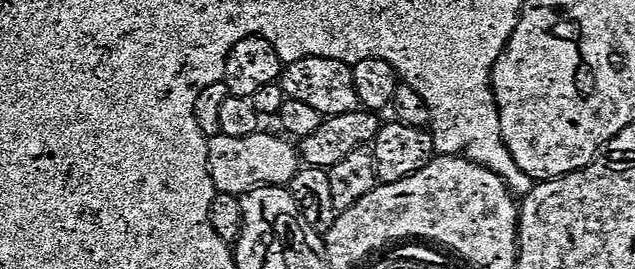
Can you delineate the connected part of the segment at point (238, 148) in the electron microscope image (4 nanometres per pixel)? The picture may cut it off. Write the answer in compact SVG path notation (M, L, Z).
M260 131L245 137L229 137L220 133L214 134L209 141L209 159L207 168L211 170L211 178L215 184L216 190L223 193L239 193L246 195L251 189L260 189L263 185L282 185L290 186L296 173L301 168L300 150L294 145L291 146L286 136L274 137L271 133Z

